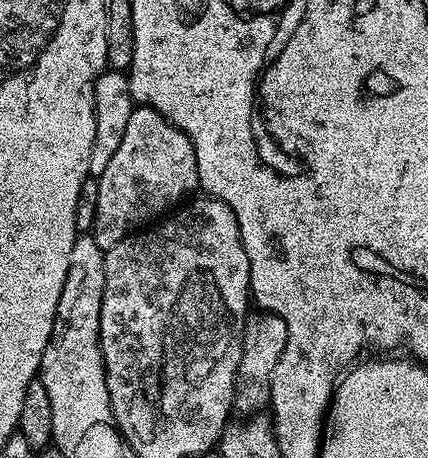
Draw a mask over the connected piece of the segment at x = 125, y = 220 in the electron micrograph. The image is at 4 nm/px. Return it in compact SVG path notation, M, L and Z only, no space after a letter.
M134 108L131 119L127 122L127 128L123 130L123 140L120 141L119 148L115 150L115 155L111 155L106 169L96 178L96 183L97 206L91 236L95 239L95 243L99 243L101 249L106 250L115 247L115 243L128 237L130 233L148 226L154 219L168 214L174 206L190 196L188 193L192 189L198 188L193 145L183 131L176 129L171 122L158 115L153 109Z

